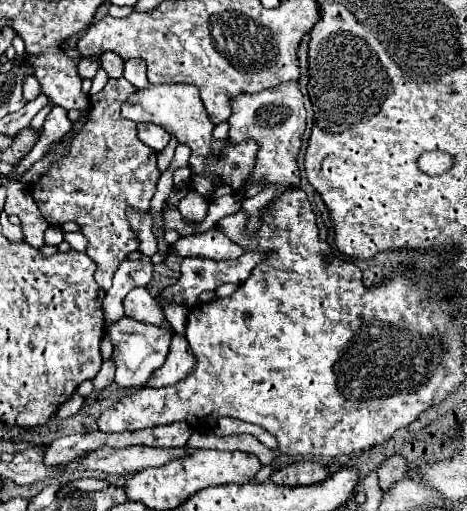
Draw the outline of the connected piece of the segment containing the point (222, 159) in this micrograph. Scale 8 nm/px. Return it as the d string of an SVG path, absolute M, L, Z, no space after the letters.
M151 84L147 88L141 88L131 94L127 102L123 102L121 116L133 122L155 122L169 134L177 136L181 144L187 144L191 148L191 186L207 200L237 192L243 184L243 178L247 178L247 174L251 172L251 166L255 166L255 154L259 150L255 142L241 142L239 146L231 146L229 142L217 142L211 136L213 124L203 108L199 90L193 84Z

